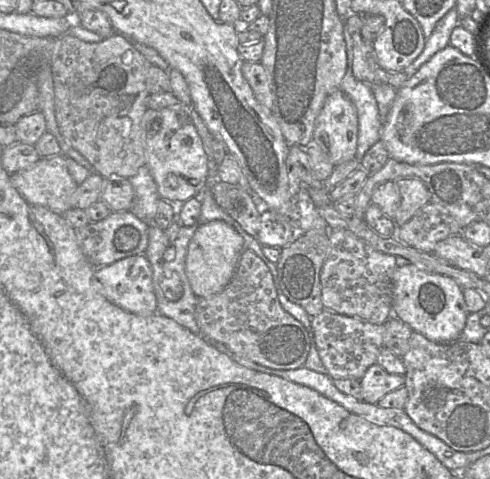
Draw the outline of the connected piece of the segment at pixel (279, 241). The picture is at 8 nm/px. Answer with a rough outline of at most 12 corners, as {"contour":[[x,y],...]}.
{"contour":[[272,210],[260,212],[256,239],[283,248],[304,231]]}

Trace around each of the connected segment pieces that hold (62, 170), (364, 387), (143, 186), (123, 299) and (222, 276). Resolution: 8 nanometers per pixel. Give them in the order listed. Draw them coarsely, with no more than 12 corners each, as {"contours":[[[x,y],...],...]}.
{"contours":[[[63,155],[11,177],[30,204],[61,215],[79,185]],[[374,364],[359,381],[362,401],[377,404],[404,387],[402,375]],[[146,166],[128,180],[130,211],[152,226],[160,200]],[[144,254],[95,268],[103,296],[135,315],[157,314]],[[225,222],[201,225],[185,273],[205,298],[232,280],[245,250]]]}

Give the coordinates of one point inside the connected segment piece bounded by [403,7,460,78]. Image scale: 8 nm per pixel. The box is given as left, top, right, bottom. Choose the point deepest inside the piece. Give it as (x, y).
(439, 39)

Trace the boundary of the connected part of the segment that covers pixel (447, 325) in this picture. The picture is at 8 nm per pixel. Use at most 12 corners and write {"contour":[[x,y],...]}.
{"contour":[[409,263],[393,315],[434,343],[459,340],[468,311],[451,278]]}

